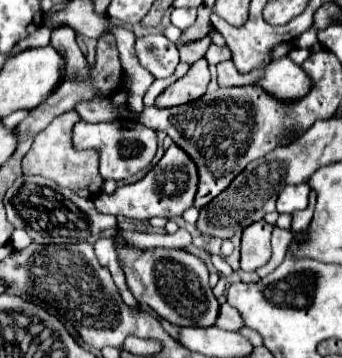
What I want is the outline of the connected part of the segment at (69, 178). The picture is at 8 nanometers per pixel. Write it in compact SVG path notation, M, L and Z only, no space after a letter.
M75 110L57 116L47 126L47 130L35 138L29 154L23 158L23 174L25 176L33 176L33 174L45 176L65 188L79 192L81 196L95 198L101 192L101 184L103 184L103 178L97 172L97 154L79 152L79 150L73 150L73 146L71 146L71 130L79 120L81 120L81 116Z

